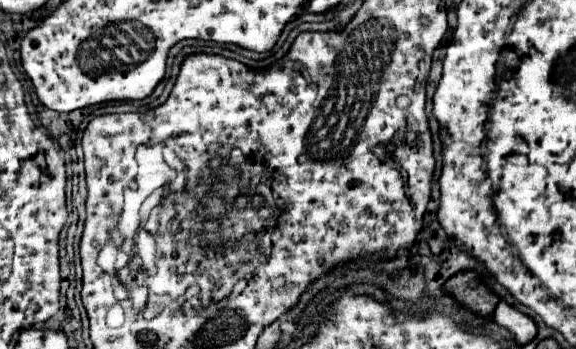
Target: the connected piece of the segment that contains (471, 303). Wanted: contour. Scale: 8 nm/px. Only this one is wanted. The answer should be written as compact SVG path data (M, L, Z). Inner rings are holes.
M459 272L443 288L459 304L463 304L467 310L471 310L479 316L489 316L499 302L499 298L495 294L491 294L485 286L477 284L475 272Z

